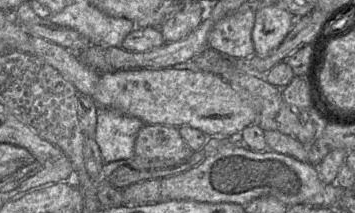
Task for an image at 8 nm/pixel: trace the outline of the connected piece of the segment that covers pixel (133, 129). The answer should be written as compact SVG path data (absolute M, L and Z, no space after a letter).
M101 108L98 111L95 140L105 163L133 158L135 140L145 124L138 118Z

